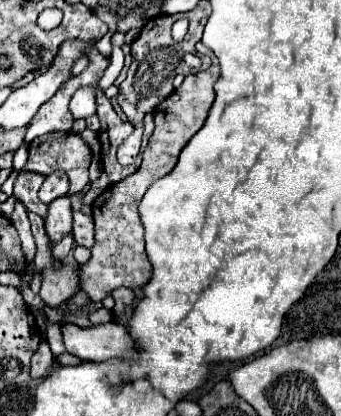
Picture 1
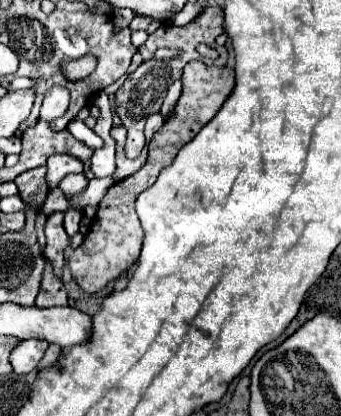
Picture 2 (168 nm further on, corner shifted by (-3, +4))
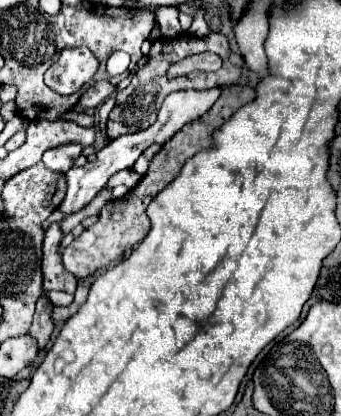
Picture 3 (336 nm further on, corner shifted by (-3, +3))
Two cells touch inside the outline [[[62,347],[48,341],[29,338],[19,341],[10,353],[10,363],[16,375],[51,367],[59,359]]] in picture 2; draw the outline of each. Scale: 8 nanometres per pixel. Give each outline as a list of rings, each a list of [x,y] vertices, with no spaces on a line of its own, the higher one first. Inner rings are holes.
[[[29,338],[19,341],[10,353],[10,363],[16,375],[26,376],[30,371],[37,370],[43,354],[47,351],[48,341]]]
[[[57,344],[48,345],[47,351],[43,354],[43,358],[39,361],[37,370],[44,369],[46,367],[51,367],[53,363],[59,359],[62,347],[59,347]]]

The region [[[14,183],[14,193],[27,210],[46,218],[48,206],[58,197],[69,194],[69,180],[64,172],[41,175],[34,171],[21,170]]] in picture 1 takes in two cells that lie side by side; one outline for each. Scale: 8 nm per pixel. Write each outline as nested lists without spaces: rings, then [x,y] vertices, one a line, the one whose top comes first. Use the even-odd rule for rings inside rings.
[[[21,170],[19,174],[15,180],[16,183],[14,183],[13,195],[24,203],[27,210],[46,218],[49,205],[42,203],[38,195],[40,186],[44,183],[45,175],[29,170]]]
[[[55,172],[45,176],[44,183],[40,186],[39,199],[45,205],[49,205],[58,197],[69,194],[69,180],[64,172]]]

